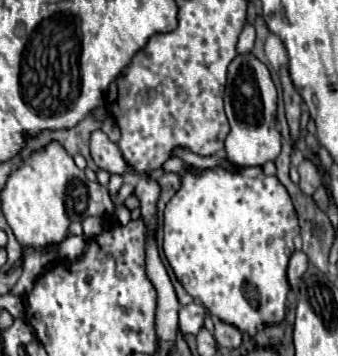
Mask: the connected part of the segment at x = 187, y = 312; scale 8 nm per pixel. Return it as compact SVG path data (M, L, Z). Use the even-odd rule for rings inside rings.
M191 303L191 305L183 305L179 309L179 327L181 333L191 333L197 335L205 323L207 317L207 309L201 303Z

